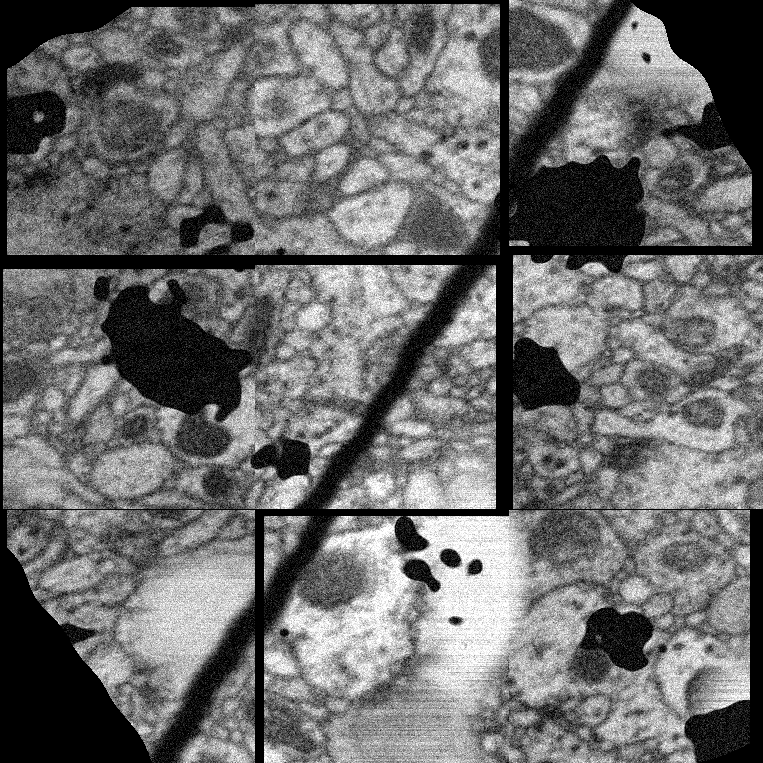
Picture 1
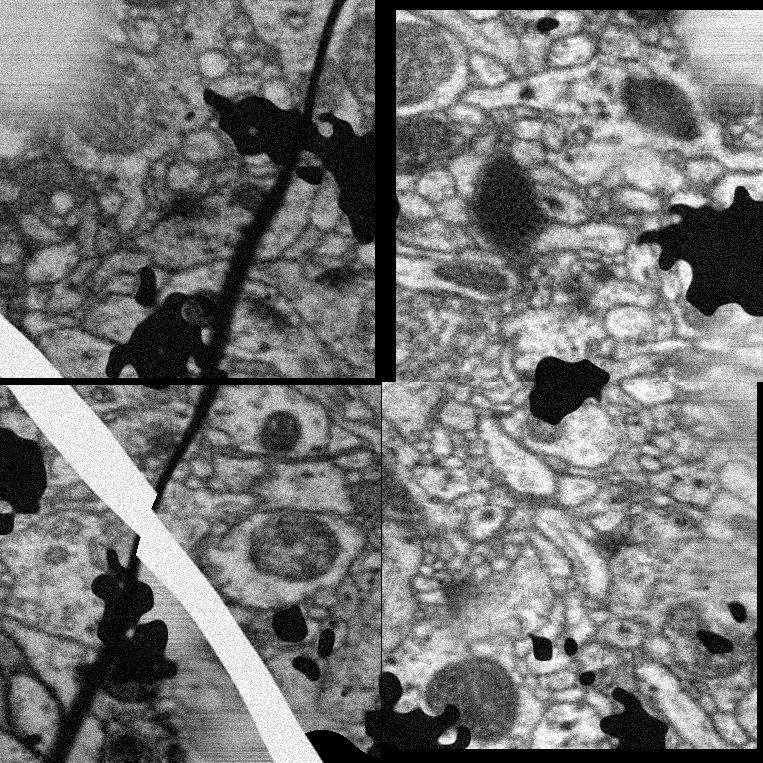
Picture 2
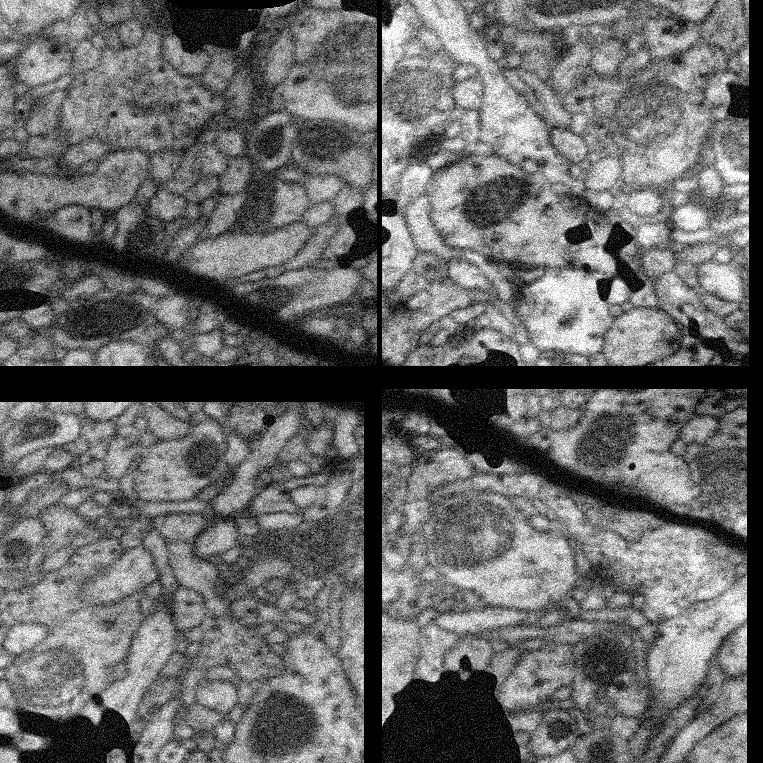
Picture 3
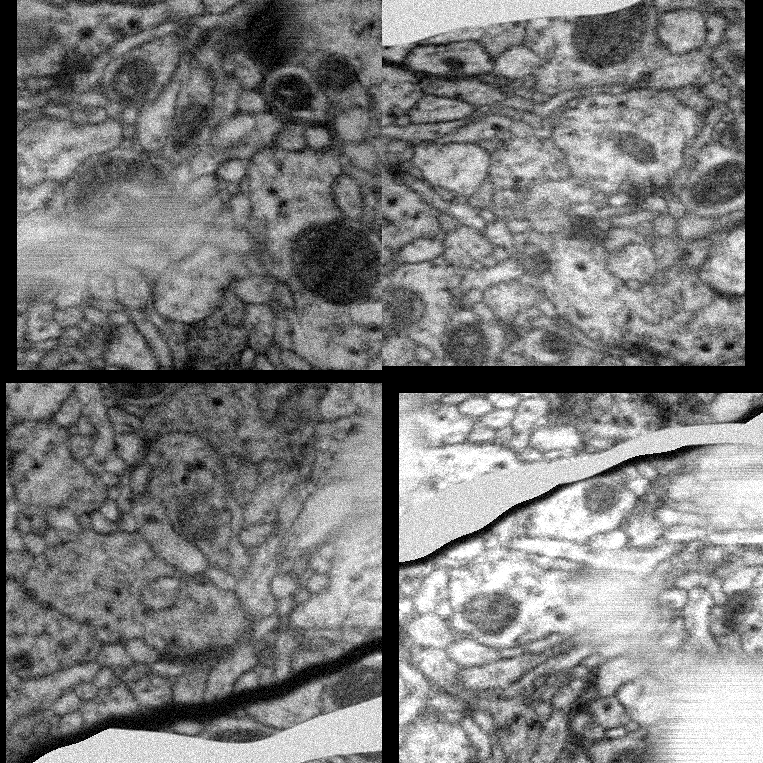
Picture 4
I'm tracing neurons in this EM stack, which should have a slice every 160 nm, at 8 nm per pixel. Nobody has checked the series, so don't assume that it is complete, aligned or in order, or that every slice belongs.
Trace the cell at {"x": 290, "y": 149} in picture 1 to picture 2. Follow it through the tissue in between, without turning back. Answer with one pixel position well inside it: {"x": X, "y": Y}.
{"x": 632, "y": 95}

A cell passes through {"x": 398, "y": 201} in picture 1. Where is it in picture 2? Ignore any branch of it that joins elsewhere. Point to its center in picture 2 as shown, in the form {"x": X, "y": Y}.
{"x": 435, "y": 186}

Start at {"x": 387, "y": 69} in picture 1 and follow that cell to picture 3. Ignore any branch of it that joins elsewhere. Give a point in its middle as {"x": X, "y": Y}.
{"x": 190, "y": 62}

